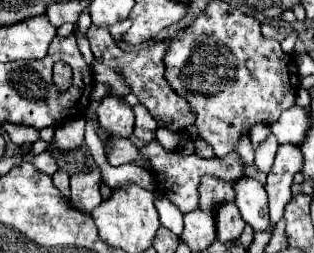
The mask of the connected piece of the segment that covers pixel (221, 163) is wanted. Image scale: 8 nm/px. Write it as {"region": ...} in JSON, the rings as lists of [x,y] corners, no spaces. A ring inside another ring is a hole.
{"region":[[[152,140],[146,146],[140,148],[140,154],[144,154],[144,158],[148,158],[150,168],[156,176],[156,190],[154,192],[168,198],[182,214],[188,214],[192,208],[200,206],[198,184],[200,184],[202,176],[216,176],[216,178],[222,178],[222,180],[230,180],[230,178],[234,178],[234,174],[244,172],[244,162],[236,152],[230,152],[228,156],[222,156],[222,158],[206,160],[206,158],[196,156],[196,154],[180,156],[178,150],[166,150],[158,140]],[[160,174],[164,174],[164,180],[158,180]]]}

